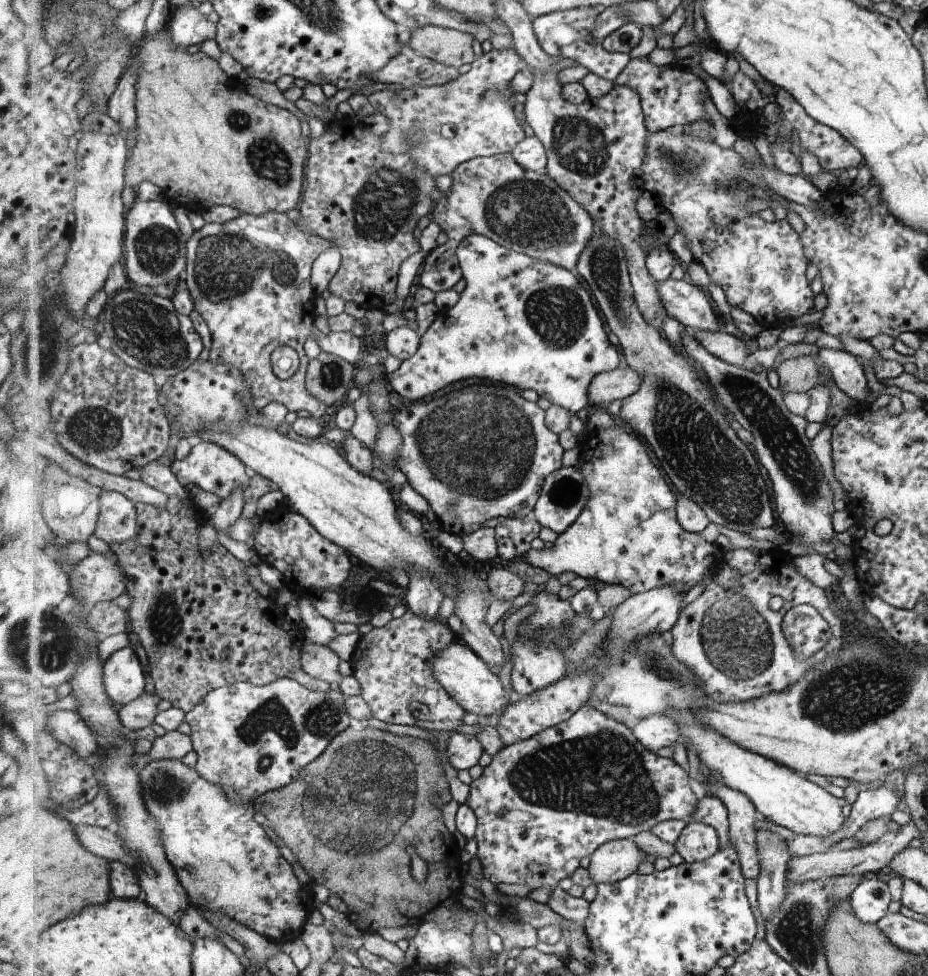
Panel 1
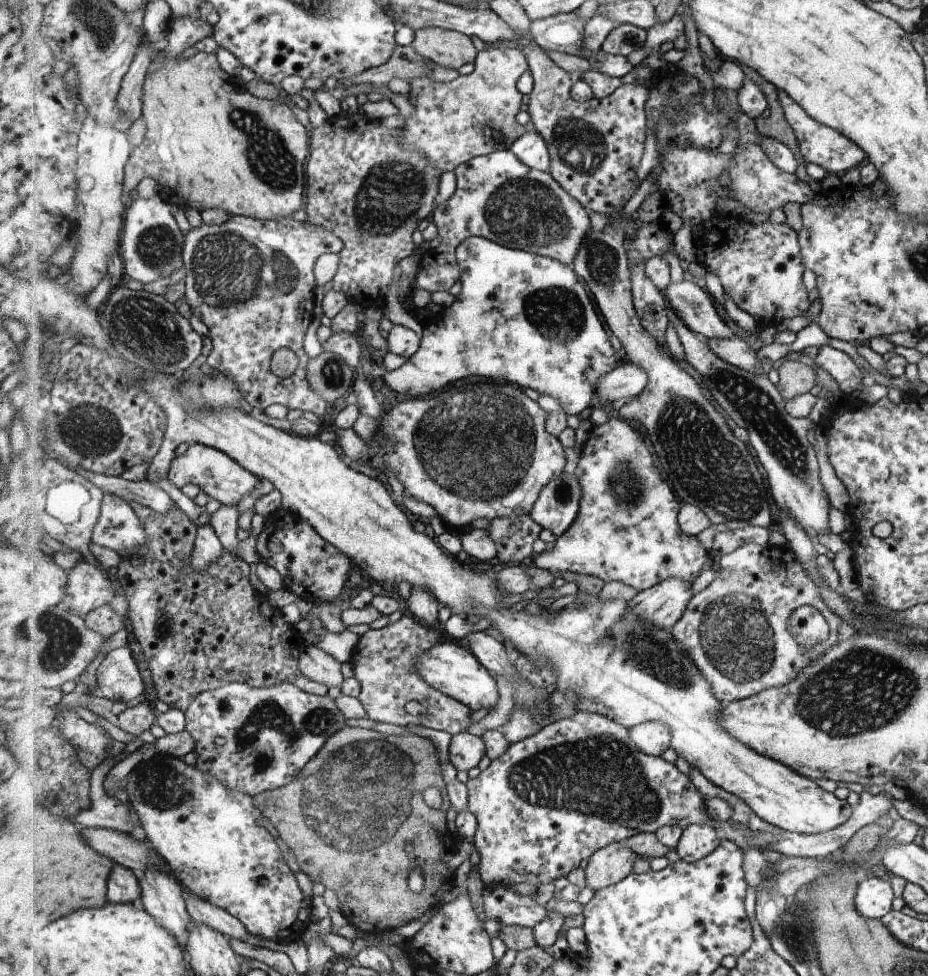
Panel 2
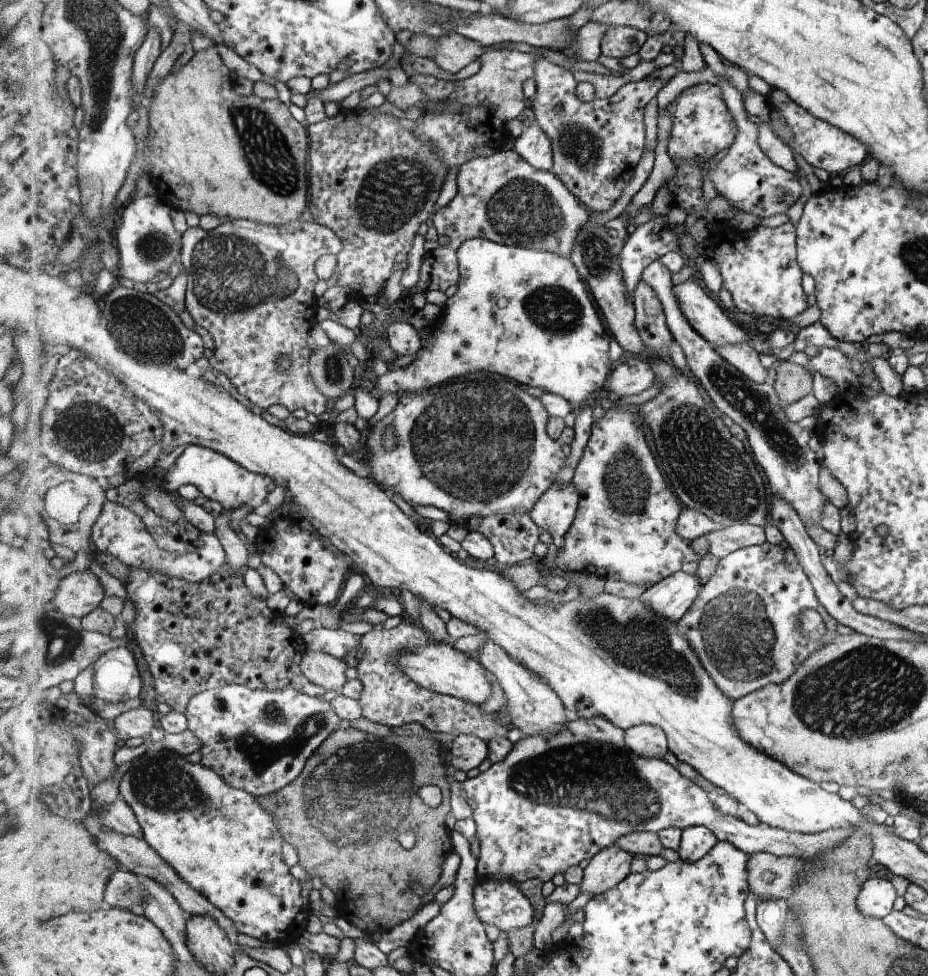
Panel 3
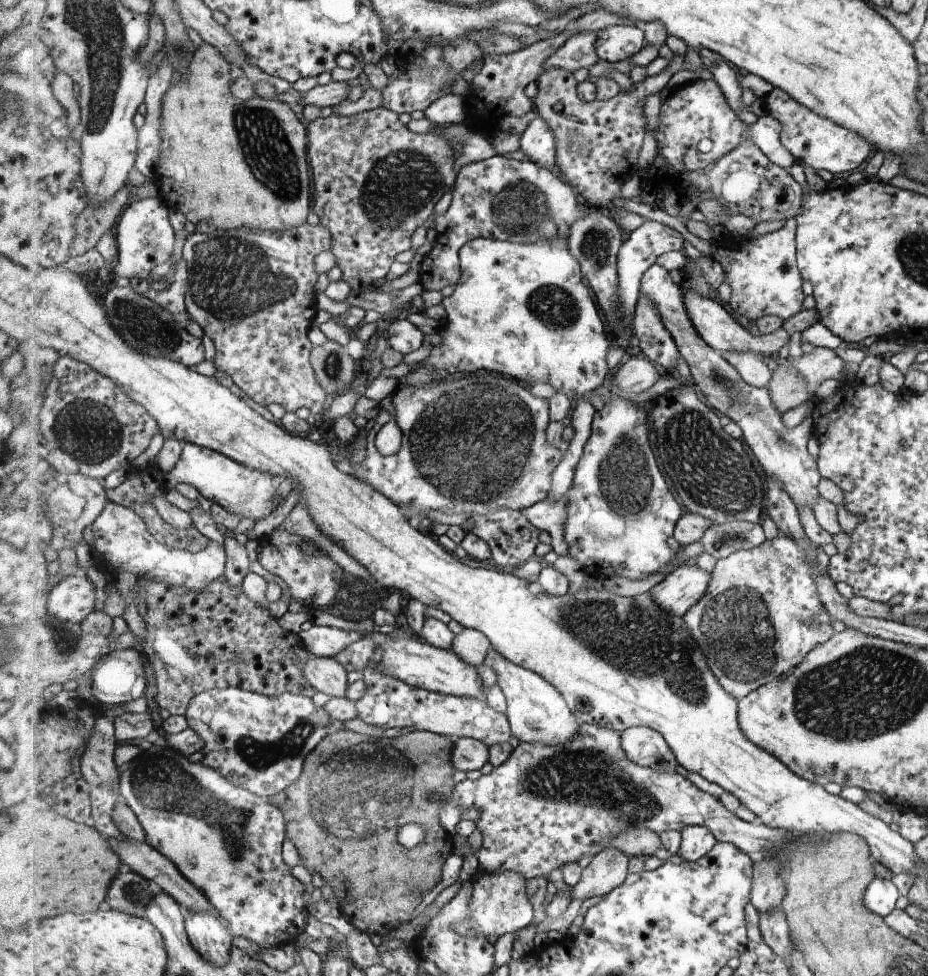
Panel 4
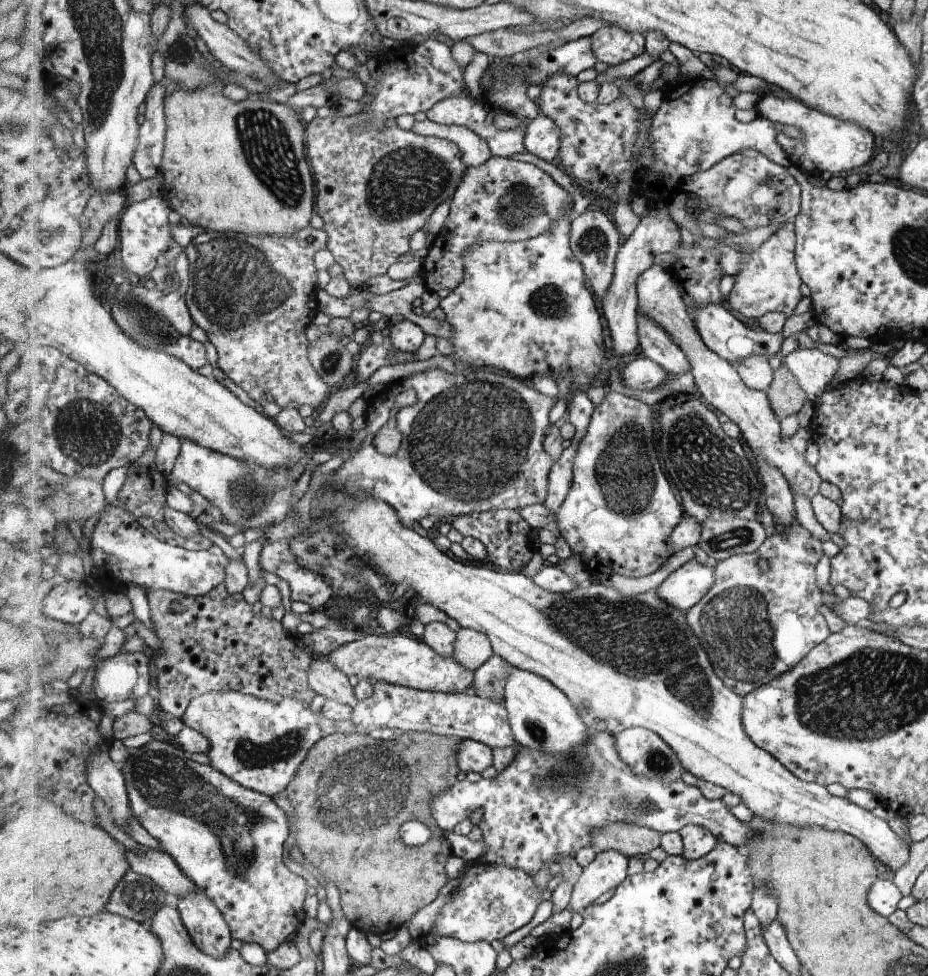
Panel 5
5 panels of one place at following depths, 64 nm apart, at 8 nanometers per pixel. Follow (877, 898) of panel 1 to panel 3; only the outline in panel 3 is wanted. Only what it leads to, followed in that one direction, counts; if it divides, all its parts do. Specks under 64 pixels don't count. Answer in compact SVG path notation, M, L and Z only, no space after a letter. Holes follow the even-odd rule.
M870 878L859 893L858 906L868 917L882 919L893 910L896 892L890 881L883 878Z

